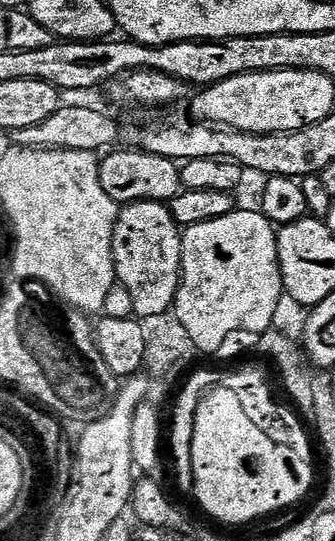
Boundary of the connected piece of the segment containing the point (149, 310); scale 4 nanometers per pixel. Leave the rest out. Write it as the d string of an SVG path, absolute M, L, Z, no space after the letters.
M128 202L119 209L112 240L114 277L117 285L128 288L132 296L132 308L139 319L173 311L178 284L182 280L182 235L180 225L165 202Z

